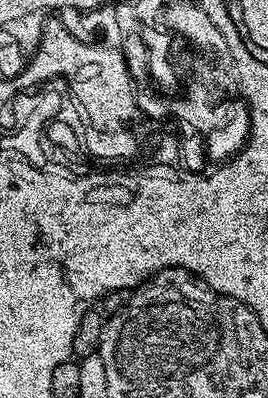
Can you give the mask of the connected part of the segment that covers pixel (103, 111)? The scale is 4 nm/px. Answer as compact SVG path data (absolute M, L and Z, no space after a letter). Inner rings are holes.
M107 27L107 41L79 41L73 37L70 38L70 43L61 43L58 47L53 47L51 40L42 38L39 43L40 78L68 77L72 79L77 98L88 105L93 105L88 108L87 115L88 118L92 118L92 126L98 129L113 129L113 127L121 127L127 119L135 121L139 117L147 117L150 112L138 109L131 97L131 89L125 87L129 81L127 81L127 75L123 73L123 68L135 59L135 55L125 51L125 43L127 43L127 33L113 33L111 27ZM95 67L99 67L99 77L95 77L97 75ZM107 71L109 71L109 79L105 79Z

